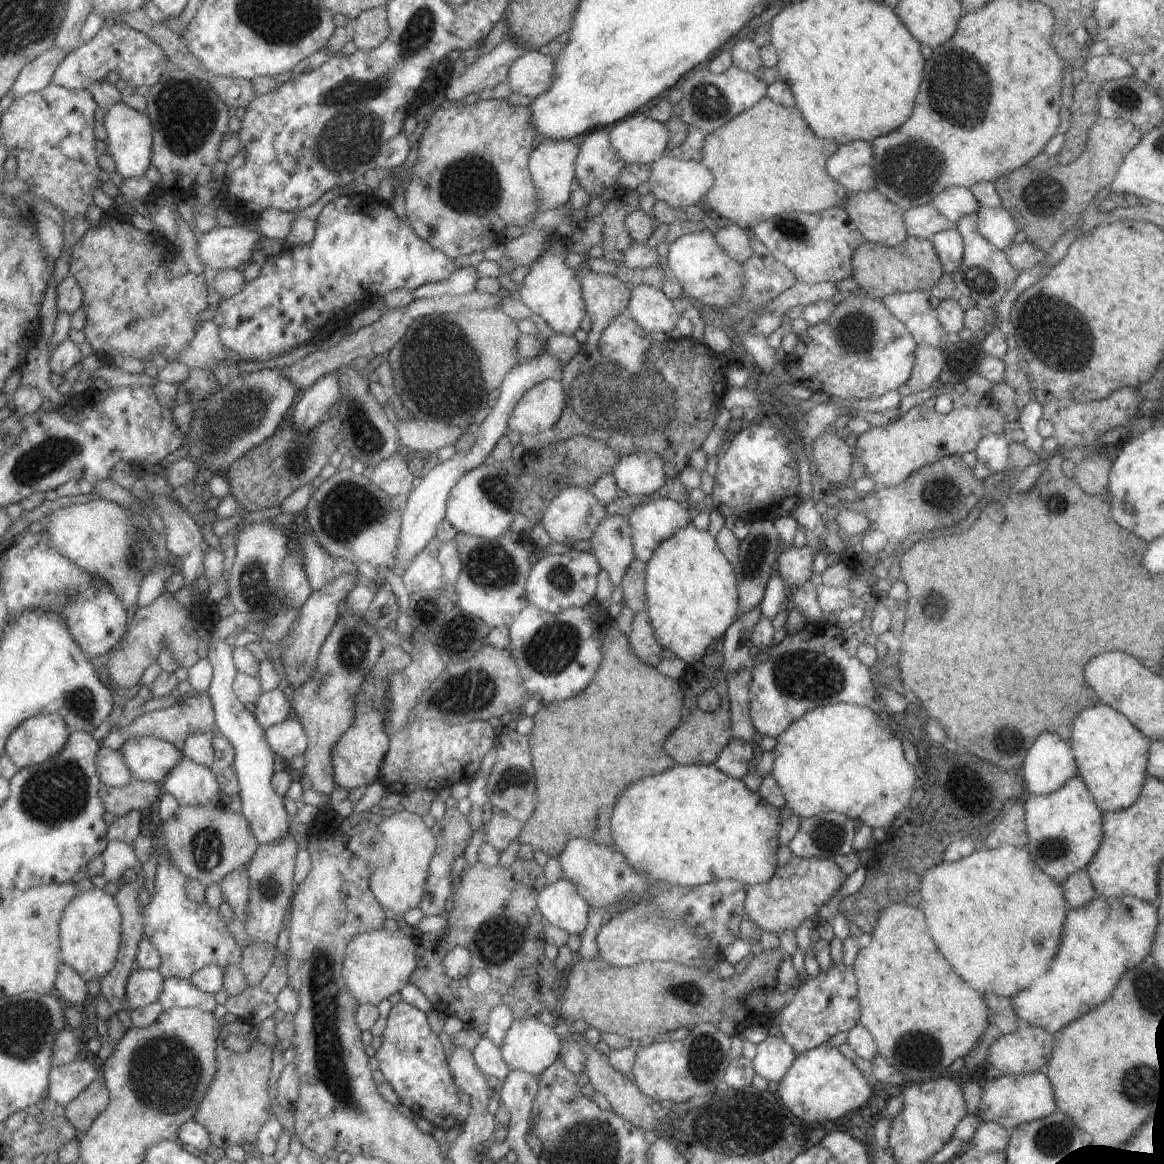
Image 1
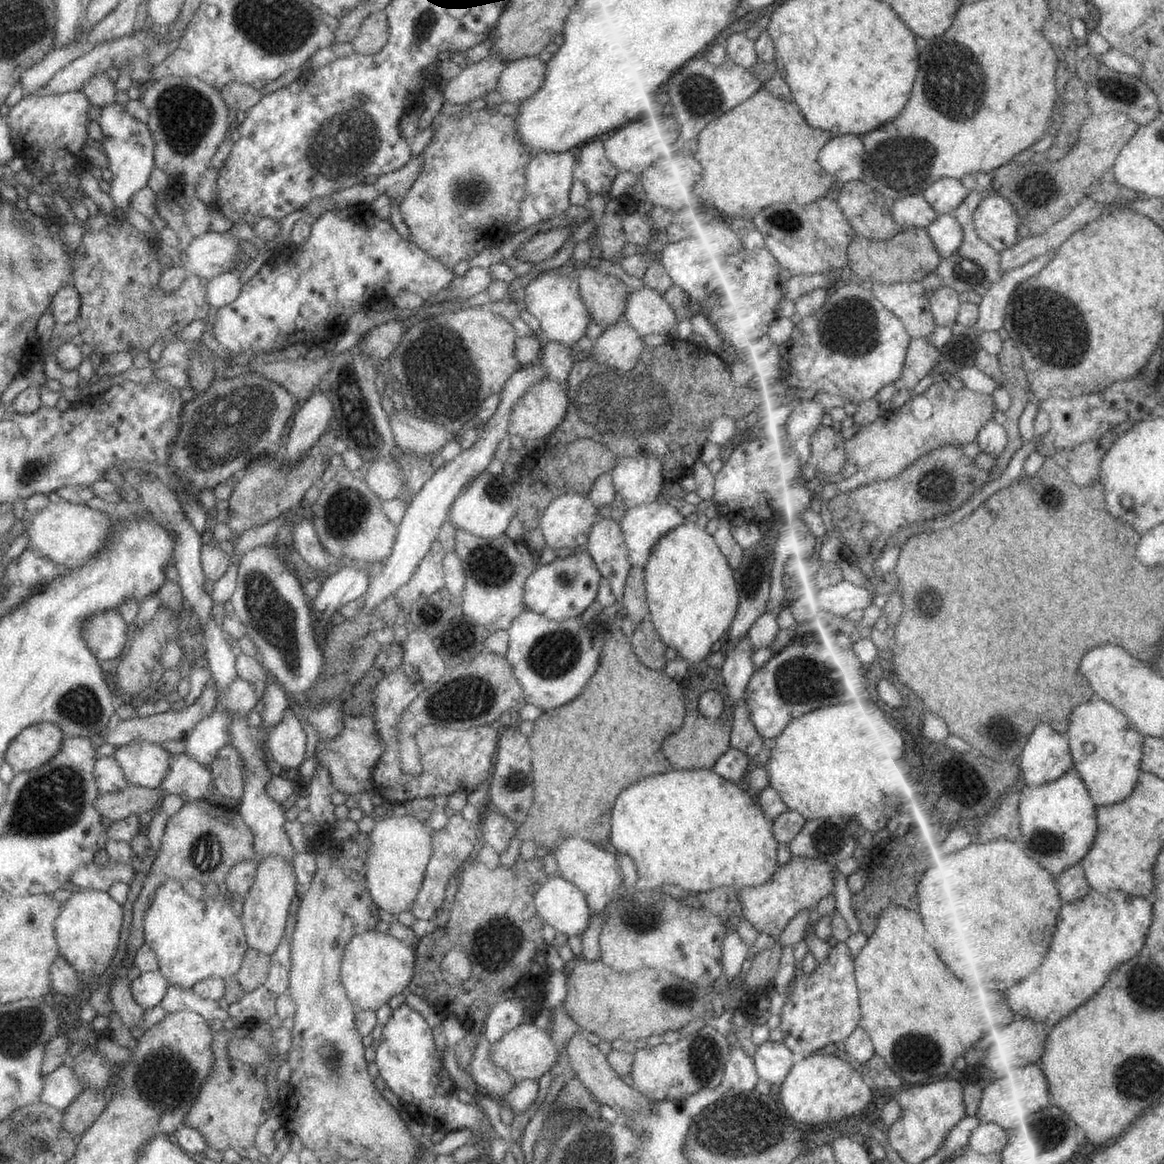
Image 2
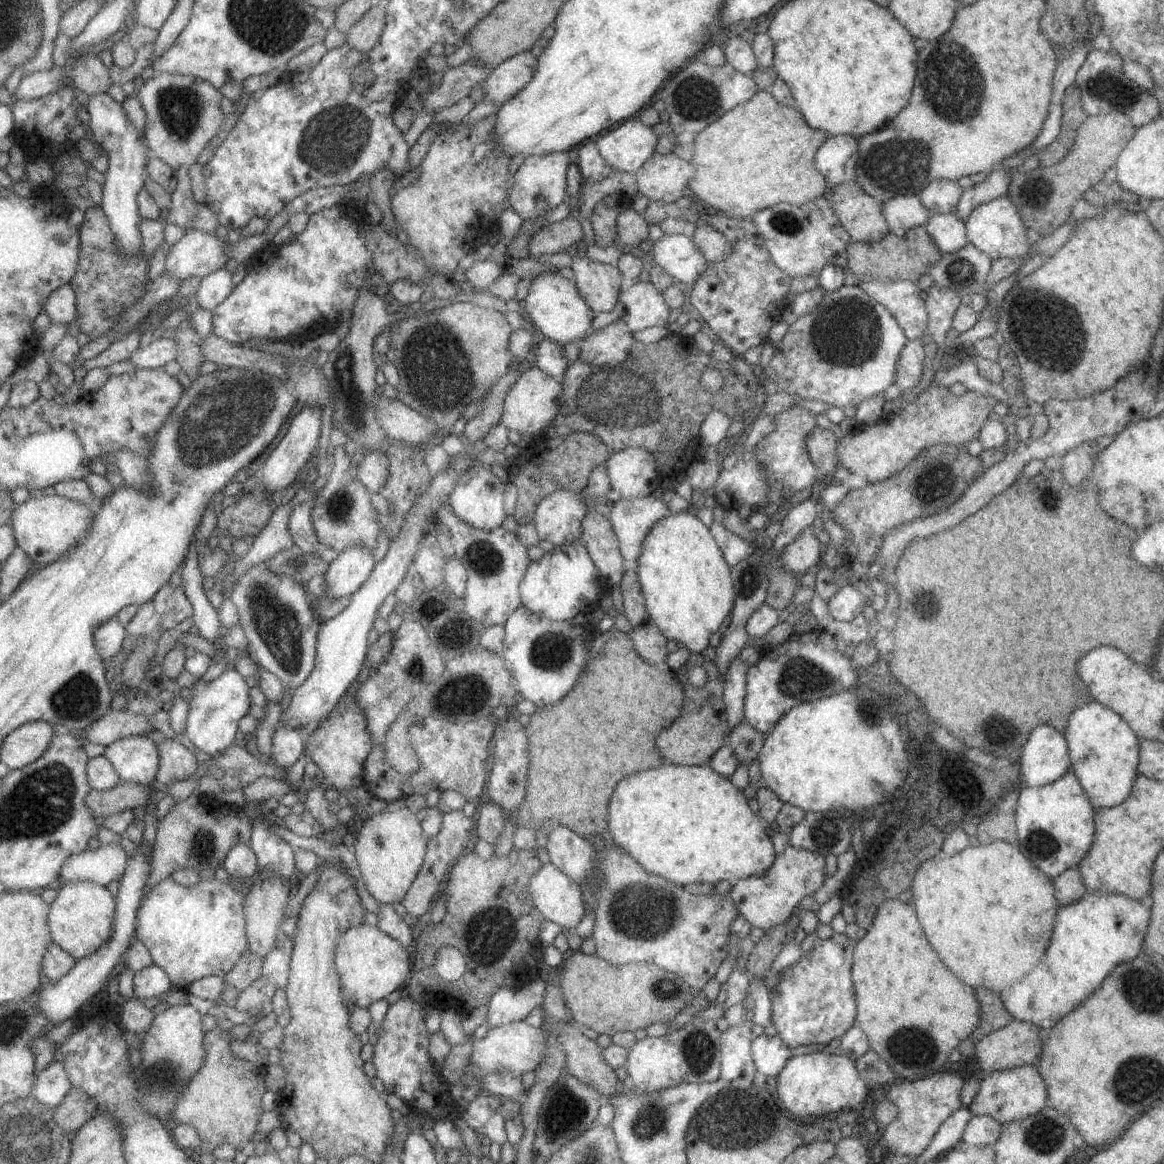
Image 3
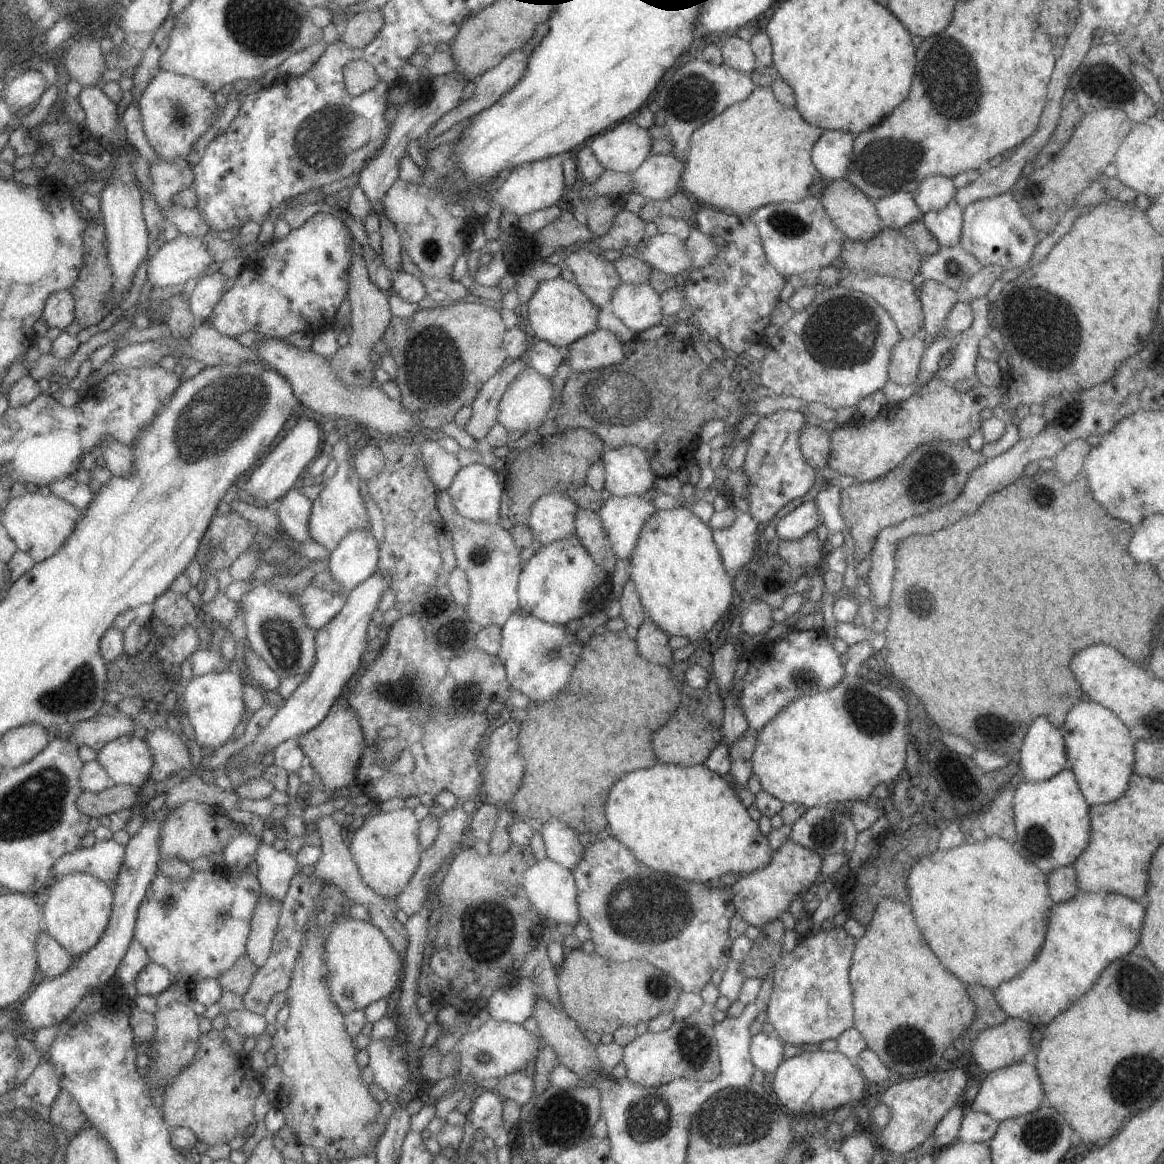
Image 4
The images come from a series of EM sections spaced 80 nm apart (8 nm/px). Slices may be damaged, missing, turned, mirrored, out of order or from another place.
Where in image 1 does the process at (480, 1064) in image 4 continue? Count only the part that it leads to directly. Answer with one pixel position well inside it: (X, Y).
(529, 1045)

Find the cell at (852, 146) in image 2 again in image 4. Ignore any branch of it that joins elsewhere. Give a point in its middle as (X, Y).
(832, 155)

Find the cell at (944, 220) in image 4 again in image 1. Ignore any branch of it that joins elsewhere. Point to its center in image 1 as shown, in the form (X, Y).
(949, 247)

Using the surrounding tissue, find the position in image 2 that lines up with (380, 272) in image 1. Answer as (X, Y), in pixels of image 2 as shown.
(382, 276)

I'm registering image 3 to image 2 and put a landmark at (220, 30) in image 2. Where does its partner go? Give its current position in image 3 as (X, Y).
(218, 26)

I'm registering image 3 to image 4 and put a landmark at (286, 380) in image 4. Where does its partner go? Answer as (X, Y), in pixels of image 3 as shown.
(286, 380)

